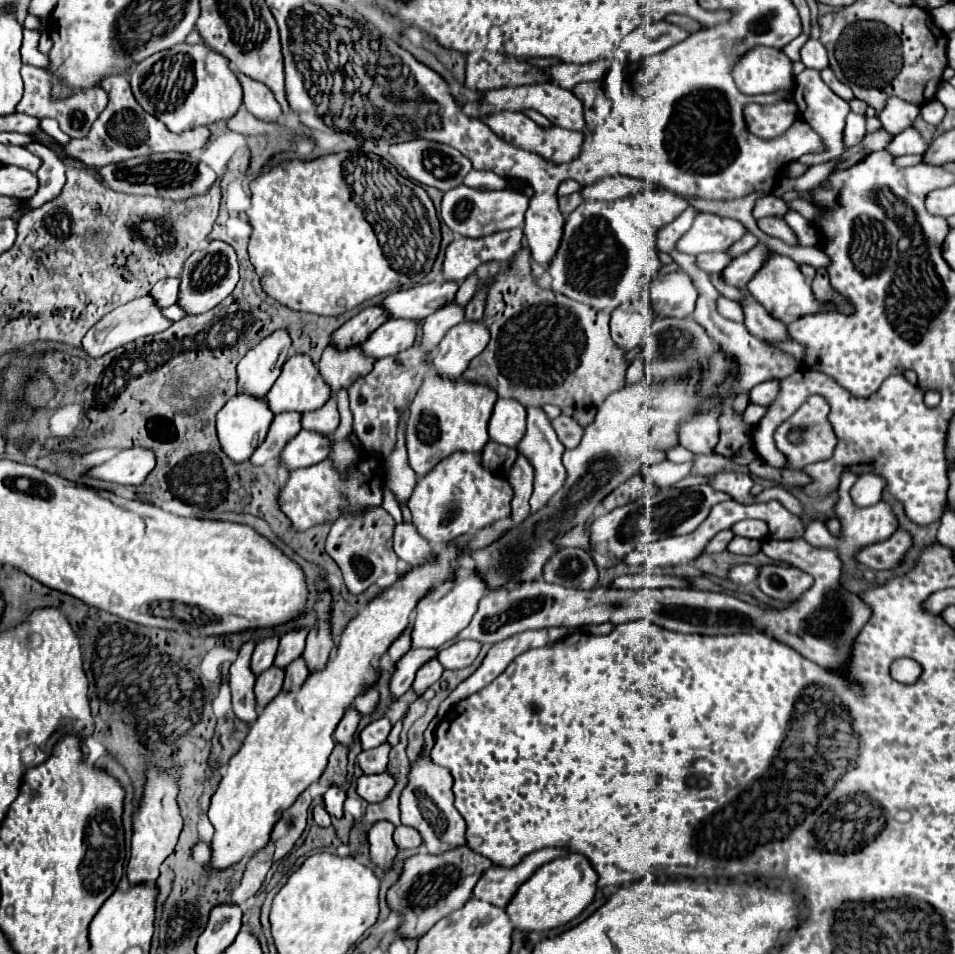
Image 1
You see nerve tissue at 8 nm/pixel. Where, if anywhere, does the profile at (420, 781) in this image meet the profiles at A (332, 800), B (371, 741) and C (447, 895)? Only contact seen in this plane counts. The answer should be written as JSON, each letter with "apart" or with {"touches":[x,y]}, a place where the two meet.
{"A":"apart","B":"apart","C":{"touches":[445,852]}}

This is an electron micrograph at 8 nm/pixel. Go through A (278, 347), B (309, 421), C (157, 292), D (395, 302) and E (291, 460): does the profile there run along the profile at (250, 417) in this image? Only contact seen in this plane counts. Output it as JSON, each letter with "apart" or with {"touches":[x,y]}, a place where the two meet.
{"A":{"touches":[252,393]},"B":"apart","C":"apart","D":"apart","E":"apart"}

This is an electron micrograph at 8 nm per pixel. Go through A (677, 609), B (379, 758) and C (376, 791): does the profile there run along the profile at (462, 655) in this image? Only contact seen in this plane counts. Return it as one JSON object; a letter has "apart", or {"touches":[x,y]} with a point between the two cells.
{"A":{"touches":[468,639]},"B":"apart","C":"apart"}

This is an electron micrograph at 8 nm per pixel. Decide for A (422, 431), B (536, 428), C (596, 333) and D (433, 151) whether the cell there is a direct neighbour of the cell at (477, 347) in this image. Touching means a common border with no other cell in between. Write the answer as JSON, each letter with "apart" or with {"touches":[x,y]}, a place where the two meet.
{"A":{"touches":[442,377]},"B":"apart","C":{"touches":[481,351]},"D":"apart"}

